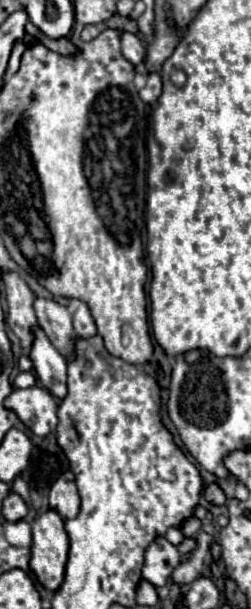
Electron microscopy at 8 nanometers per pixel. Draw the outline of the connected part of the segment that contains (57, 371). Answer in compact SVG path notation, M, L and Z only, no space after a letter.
M41 328L35 330L35 342L29 358L33 360L41 386L61 400L67 394L67 360L51 346Z

